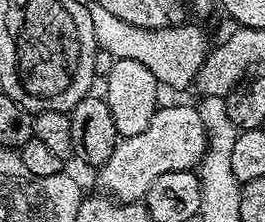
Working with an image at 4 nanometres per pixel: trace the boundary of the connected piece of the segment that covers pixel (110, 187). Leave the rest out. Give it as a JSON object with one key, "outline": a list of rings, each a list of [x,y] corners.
{"outline":[[[167,105],[155,110],[153,119],[141,135],[124,137],[116,145],[113,155],[98,166],[99,185],[106,196],[120,203],[135,203],[146,198],[157,175],[182,169],[194,170],[207,152],[209,136],[199,113],[191,105]]]}

